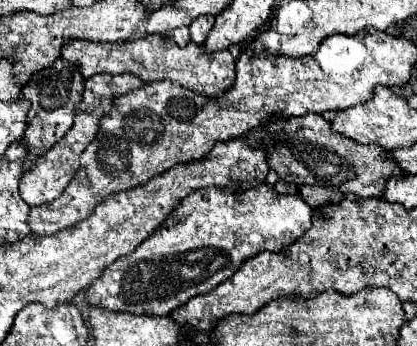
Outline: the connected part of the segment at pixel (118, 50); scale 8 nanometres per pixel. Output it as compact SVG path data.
M147 34L145 38L131 42L89 42L89 40L73 40L65 44L61 50L63 58L69 58L85 78L95 74L121 74L129 72L143 82L149 80L173 80L191 92L203 94L207 98L223 96L229 86L235 84L235 58L229 50L217 54L205 54L201 46L189 42L185 48L179 48L171 38L169 42L161 42L159 34Z

